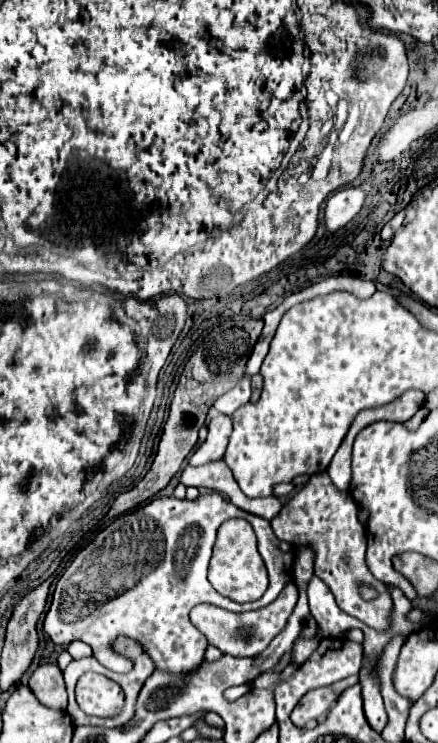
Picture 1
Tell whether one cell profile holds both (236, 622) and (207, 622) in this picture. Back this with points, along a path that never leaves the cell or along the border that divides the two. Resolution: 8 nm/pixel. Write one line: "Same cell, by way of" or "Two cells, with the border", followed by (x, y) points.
Same cell, by way of (221, 630)

